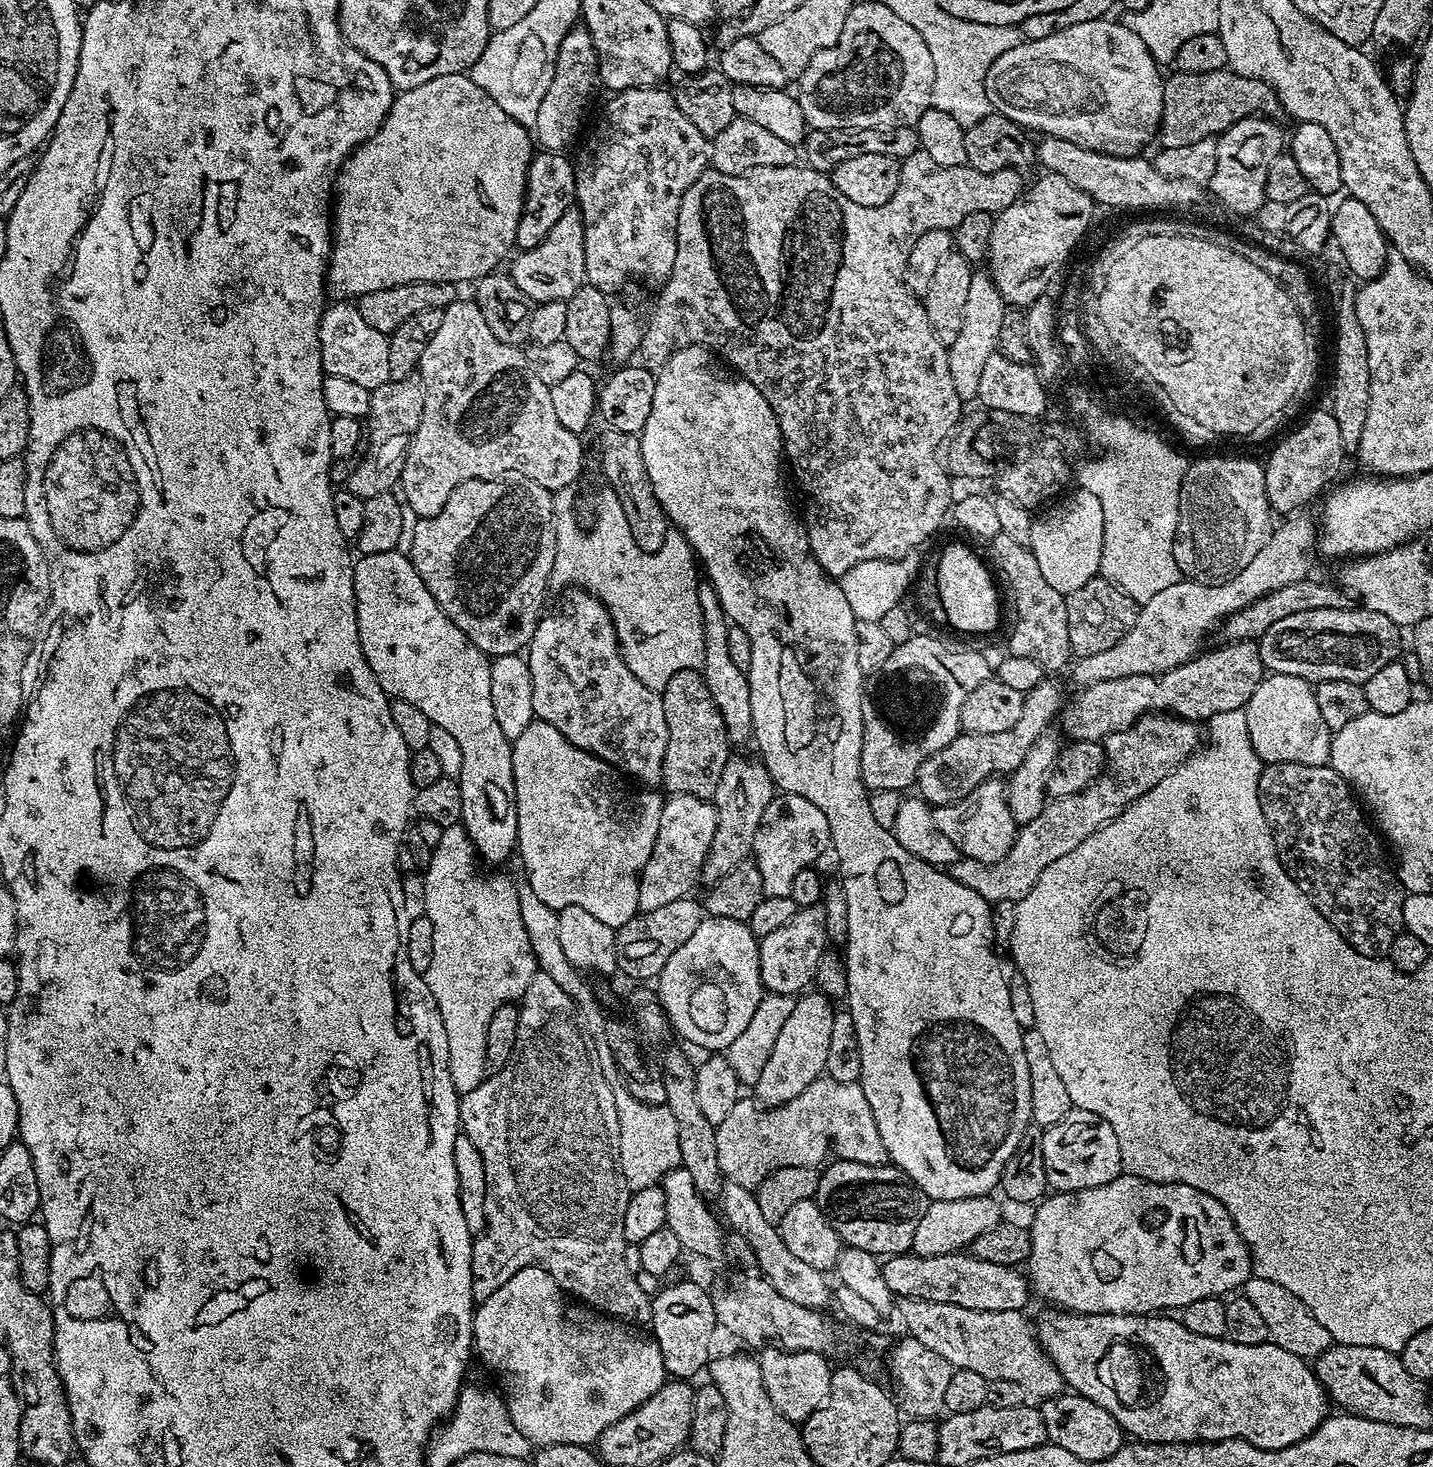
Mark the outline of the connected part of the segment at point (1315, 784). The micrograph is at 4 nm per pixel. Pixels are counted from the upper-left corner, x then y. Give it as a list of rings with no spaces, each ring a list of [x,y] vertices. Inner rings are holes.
[[[1286,762],[1269,764],[1261,771],[1260,795],[1268,825],[1276,838],[1276,852],[1286,871],[1292,875],[1292,881],[1306,893],[1313,907],[1327,918],[1329,924],[1333,924],[1360,953],[1377,958],[1387,957],[1394,946],[1394,938],[1405,931],[1406,893],[1393,861],[1391,864],[1384,853],[1385,845],[1377,829],[1370,820],[1368,825],[1364,817],[1365,809],[1358,803],[1350,785],[1331,766]]]

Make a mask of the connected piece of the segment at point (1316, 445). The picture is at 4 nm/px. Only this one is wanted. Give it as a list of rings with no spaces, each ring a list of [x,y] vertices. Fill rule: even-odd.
[[[1330,410],[1310,413],[1305,424],[1298,425],[1285,440],[1277,442],[1276,449],[1269,454],[1264,464],[1273,513],[1299,513],[1296,512],[1299,508],[1306,507],[1320,491],[1323,493],[1333,483],[1331,480],[1339,474],[1344,459],[1346,453],[1342,442],[1342,430],[1338,428],[1338,418],[1334,418]]]

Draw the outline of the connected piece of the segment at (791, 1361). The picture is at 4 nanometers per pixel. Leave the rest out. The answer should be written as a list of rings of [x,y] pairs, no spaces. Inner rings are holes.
[[[768,1346],[761,1352],[764,1353],[759,1353],[758,1359],[764,1383],[762,1392],[767,1396],[769,1404],[774,1405],[790,1421],[808,1420],[810,1414],[814,1414],[814,1410],[830,1396],[830,1382],[834,1368],[833,1365],[828,1365],[829,1357],[823,1352],[789,1352],[788,1349],[779,1346]]]

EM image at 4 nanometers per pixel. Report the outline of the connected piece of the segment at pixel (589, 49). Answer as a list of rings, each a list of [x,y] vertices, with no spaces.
[[[584,26],[571,28],[558,46],[558,58],[554,66],[554,78],[550,78],[550,90],[538,106],[534,125],[534,140],[545,152],[569,151],[568,147],[579,141],[580,127],[584,124],[584,115],[588,112],[588,103],[592,100],[592,91],[600,80],[600,58],[596,53],[594,38]]]

